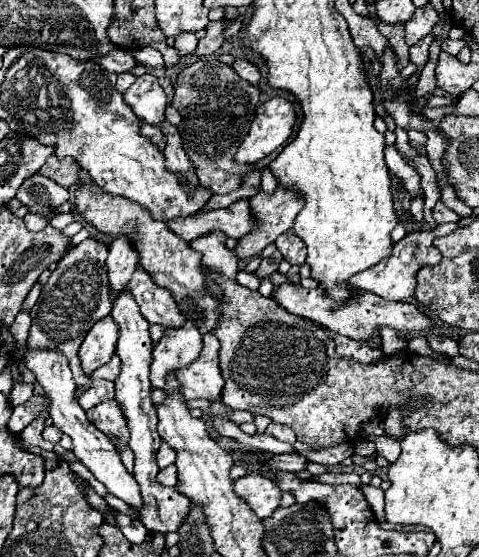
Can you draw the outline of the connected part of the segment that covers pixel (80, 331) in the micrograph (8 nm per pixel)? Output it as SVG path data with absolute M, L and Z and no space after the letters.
M87 238L79 246L75 246L61 262L57 262L57 268L51 272L47 284L43 286L43 292L37 300L37 304L31 308L31 332L27 340L27 348L45 348L45 350L61 350L71 364L73 380L77 386L87 386L89 390L79 398L79 404L83 408L91 408L99 404L101 400L111 400L115 394L113 382L107 380L93 380L87 378L79 366L77 348L81 346L85 334L91 330L91 326L109 316L109 310L113 306L113 298L109 294L107 286L107 270L105 270L105 258L107 258L107 244L97 242L93 238Z

